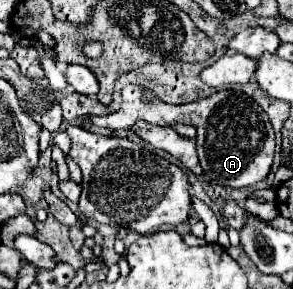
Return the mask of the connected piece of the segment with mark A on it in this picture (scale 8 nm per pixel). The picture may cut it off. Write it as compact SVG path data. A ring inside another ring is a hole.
M127 85L123 87L121 109L107 117L91 117L93 125L109 129L129 129L131 123L143 119L151 125L189 123L197 129L197 153L203 173L223 187L241 189L263 181L271 169L275 155L275 135L265 111L241 91L217 91L201 101L187 105L169 105L161 101L149 87Z

